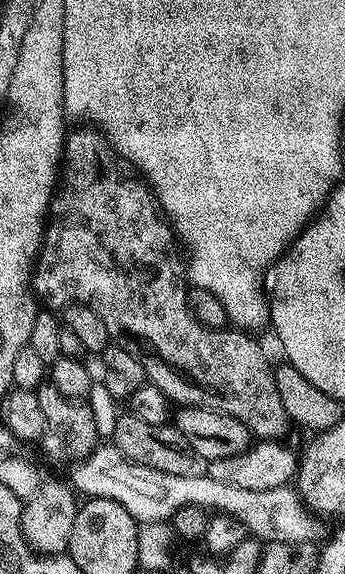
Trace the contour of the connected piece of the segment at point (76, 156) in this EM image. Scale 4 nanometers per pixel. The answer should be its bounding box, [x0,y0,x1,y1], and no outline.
[32,127,292,439]

